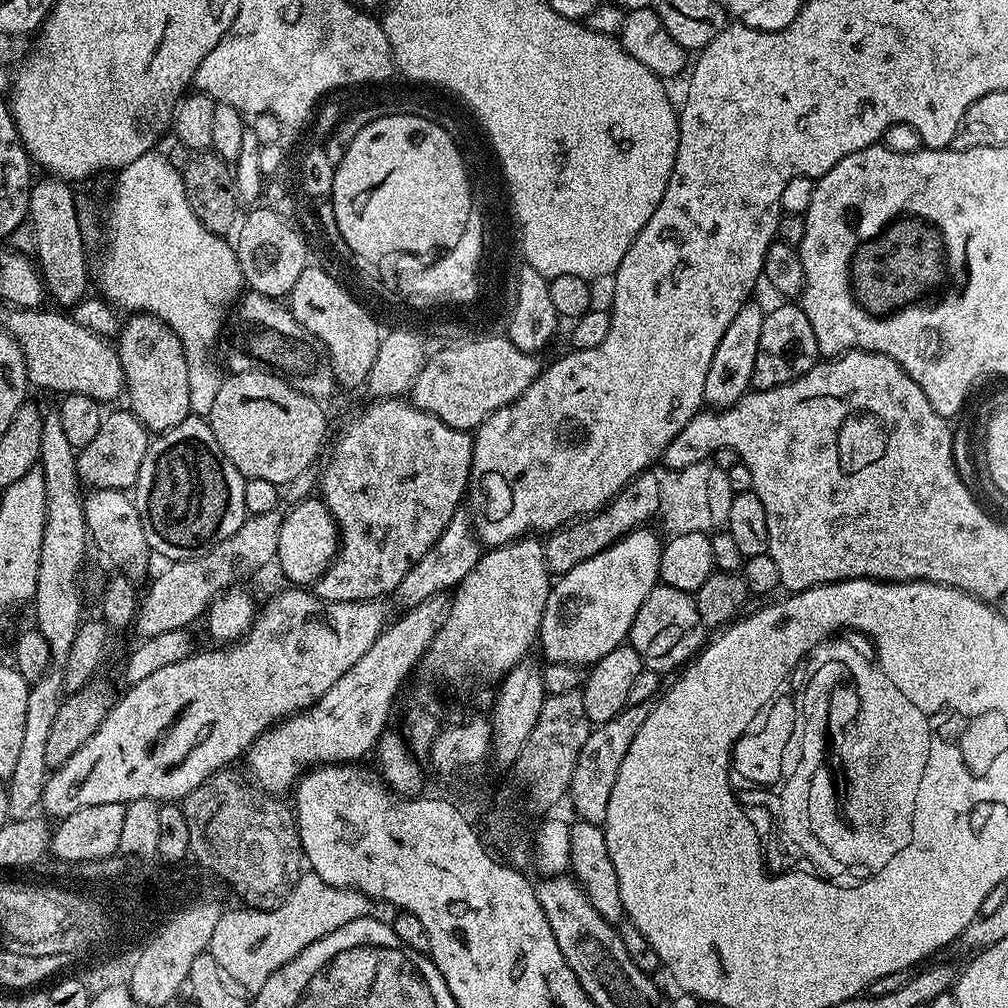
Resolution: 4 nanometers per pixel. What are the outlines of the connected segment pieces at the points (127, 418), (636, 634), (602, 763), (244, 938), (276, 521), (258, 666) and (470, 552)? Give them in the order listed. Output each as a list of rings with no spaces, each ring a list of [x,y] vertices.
[[[130,410],[123,411],[112,413],[109,411],[98,430],[98,435],[90,442],[90,446],[79,449],[76,458],[76,473],[80,476],[81,485],[89,489],[135,489],[138,470],[144,468],[150,433],[134,413]]]
[[[660,582],[650,590],[646,602],[642,602],[628,632],[628,640],[632,649],[643,658],[646,668],[667,674],[687,665],[705,647],[704,635],[706,629],[702,618],[698,618],[695,595],[674,590],[674,586]]]
[[[651,703],[629,704],[617,716],[610,718],[610,722],[595,725],[589,731],[586,746],[582,746],[582,754],[578,754],[578,766],[574,766],[574,778],[568,787],[570,801],[576,807],[575,815],[579,819],[601,826],[606,822],[606,806],[610,806],[610,790],[614,790],[618,770],[622,770],[622,758],[626,758],[626,750],[630,750],[634,734],[647,725],[651,709]]]
[[[304,874],[286,898],[286,902],[282,902],[282,906],[278,906],[272,912],[260,912],[257,908],[247,906],[236,907],[240,908],[232,908],[229,912],[228,909],[221,911],[218,926],[214,926],[210,950],[214,958],[218,958],[222,970],[230,974],[230,978],[237,980],[245,990],[259,990],[266,978],[270,978],[270,974],[291,962],[306,946],[316,944],[318,938],[330,936],[339,928],[347,928],[348,924],[355,920],[371,917],[374,901],[371,896],[365,896],[355,888],[335,888],[322,882],[322,878],[315,874]]]
[[[277,510],[270,514],[248,516],[218,546],[214,546],[199,558],[171,561],[160,573],[151,577],[147,585],[148,593],[143,593],[134,617],[134,628],[141,632],[140,636],[147,638],[167,631],[187,629],[196,619],[207,613],[210,605],[229,588],[239,585],[240,580],[255,574],[259,568],[276,560],[278,550],[278,534],[282,530],[285,513]]]
[[[288,586],[285,589],[285,592],[278,593],[265,608],[263,605],[259,609],[258,615],[253,619],[252,627],[239,640],[229,643],[227,646],[216,646],[213,652],[197,651],[186,657],[184,661],[174,662],[173,665],[163,667],[162,670],[156,670],[148,678],[131,685],[127,689],[129,692],[121,700],[119,697],[109,708],[108,717],[104,719],[102,726],[98,726],[96,733],[62,767],[55,769],[49,775],[42,801],[43,810],[45,809],[49,813],[44,812],[49,817],[63,818],[78,810],[86,810],[86,806],[102,806],[103,804],[127,806],[138,799],[148,799],[155,802],[183,801],[184,797],[189,796],[198,786],[202,786],[202,782],[206,782],[213,774],[235,765],[232,763],[239,756],[241,759],[247,753],[261,732],[267,732],[277,722],[297,712],[303,712],[311,704],[316,704],[318,698],[322,698],[322,694],[326,694],[326,690],[330,690],[330,686],[334,686],[334,682],[338,682],[338,678],[342,678],[342,674],[346,674],[346,670],[350,670],[350,666],[354,666],[354,662],[358,662],[358,658],[362,658],[362,654],[366,654],[370,650],[370,646],[374,646],[374,642],[386,627],[383,603],[380,600],[359,600],[357,604],[347,604],[346,602],[319,600],[311,591],[300,586]]]
[[[458,510],[454,518],[450,518],[446,530],[442,530],[438,542],[434,542],[434,546],[430,546],[430,550],[426,550],[424,557],[412,567],[410,574],[398,582],[394,599],[401,604],[401,609],[407,610],[415,604],[426,602],[426,598],[431,596],[451,593],[463,582],[466,574],[474,570],[481,555],[482,545],[472,530],[471,515],[467,511]]]

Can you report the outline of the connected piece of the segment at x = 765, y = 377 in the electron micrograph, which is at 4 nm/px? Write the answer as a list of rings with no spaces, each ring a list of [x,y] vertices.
[[[780,302],[773,312],[764,313],[762,334],[758,338],[758,358],[754,358],[752,388],[761,392],[794,382],[806,375],[820,359],[818,338],[814,338],[814,326],[810,326],[810,318],[806,318],[803,308],[796,302]]]

